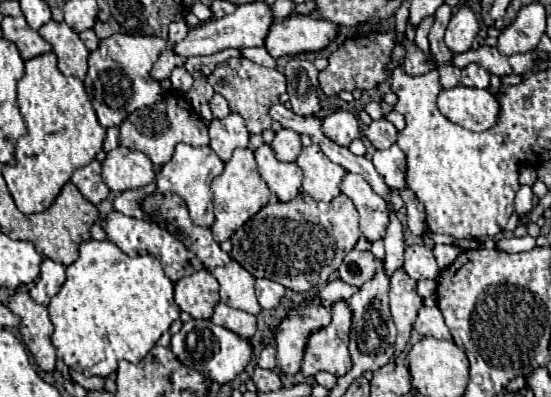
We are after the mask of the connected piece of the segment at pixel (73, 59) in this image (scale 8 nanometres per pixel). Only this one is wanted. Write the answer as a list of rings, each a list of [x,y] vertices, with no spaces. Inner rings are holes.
[[[56,21],[46,23],[38,33],[42,35],[42,39],[46,39],[52,45],[58,57],[58,69],[66,77],[70,75],[78,79],[86,77],[90,51],[80,41],[78,33],[74,33],[66,23],[56,23]]]

